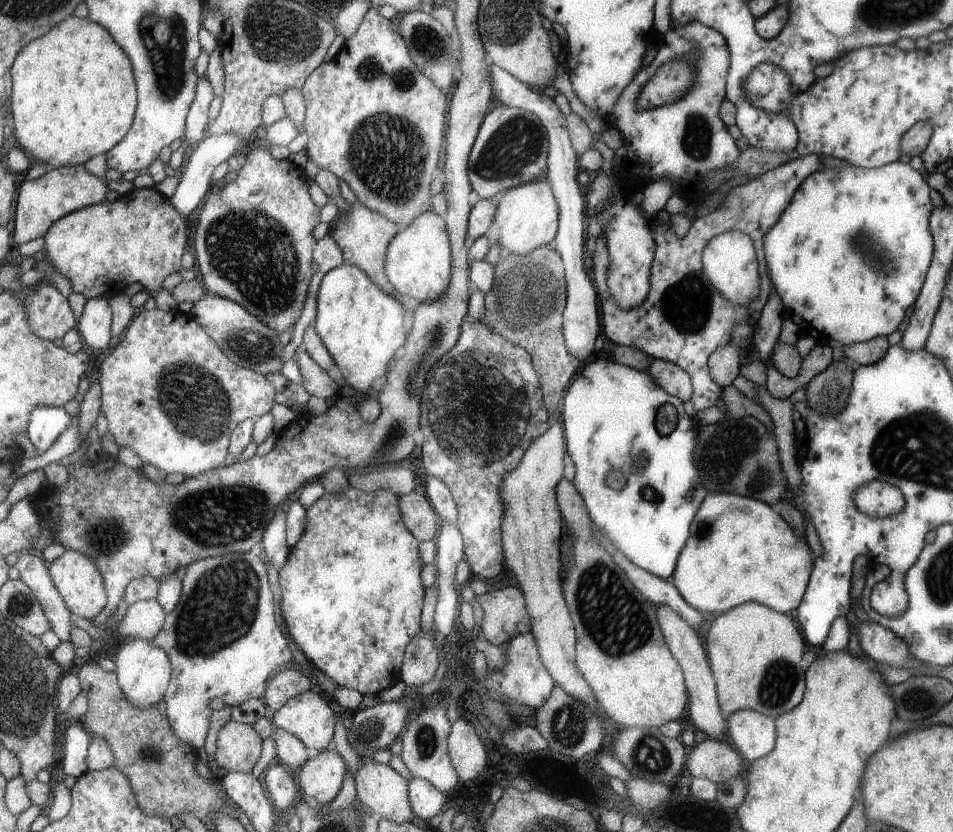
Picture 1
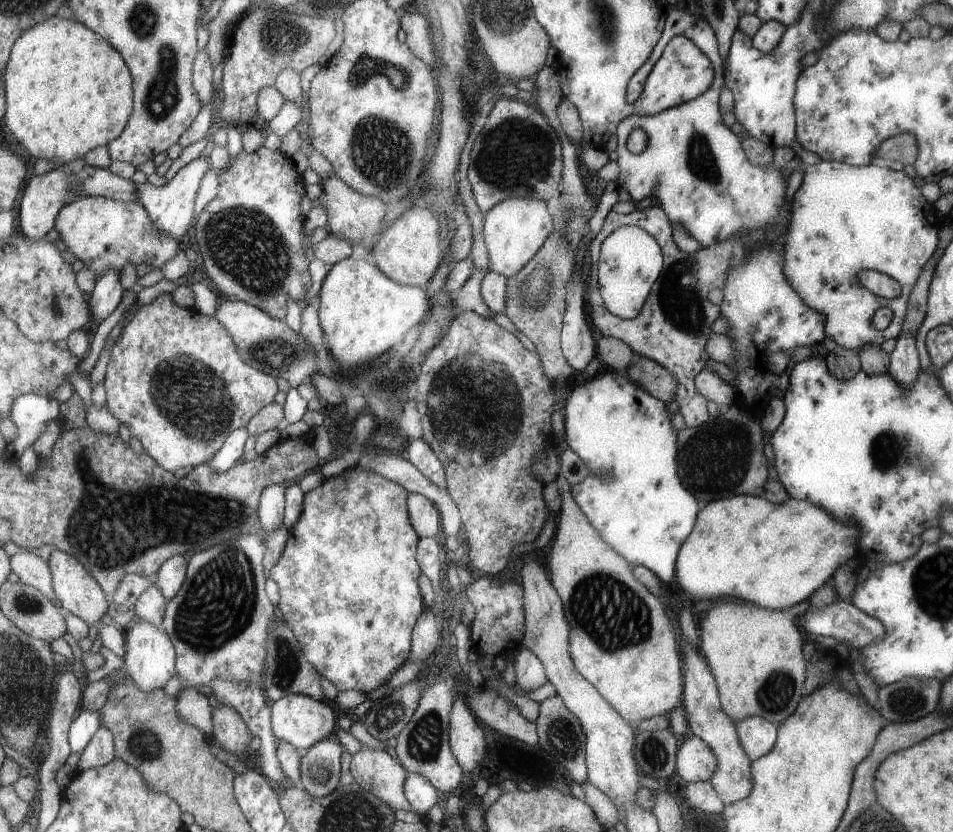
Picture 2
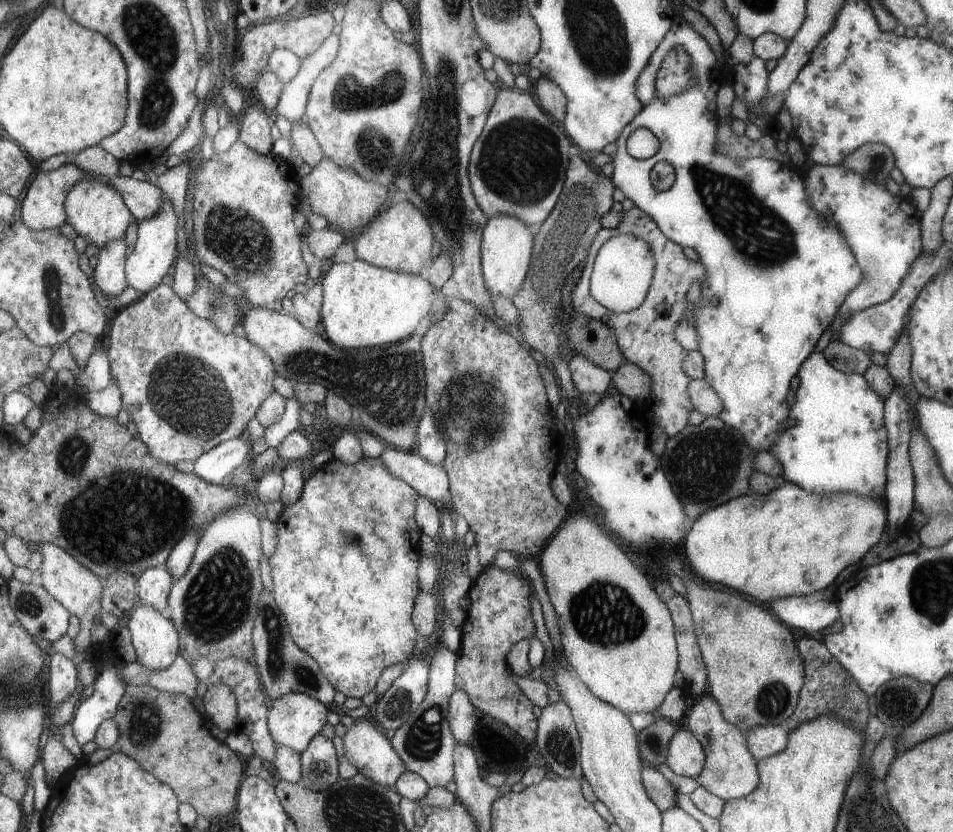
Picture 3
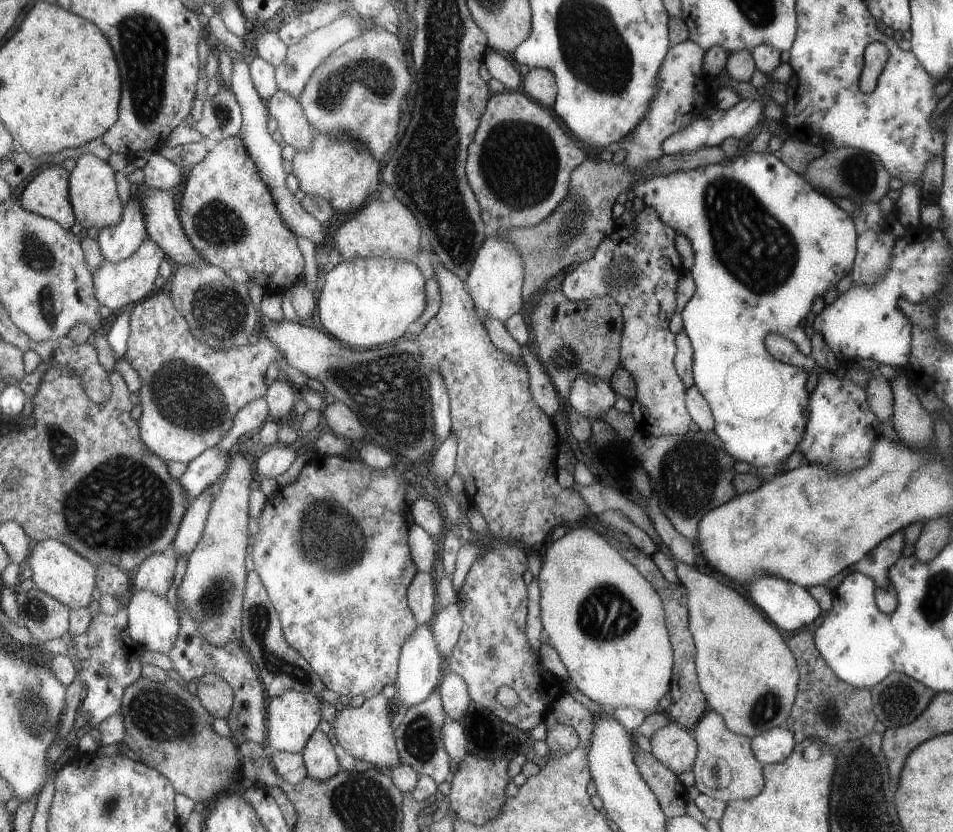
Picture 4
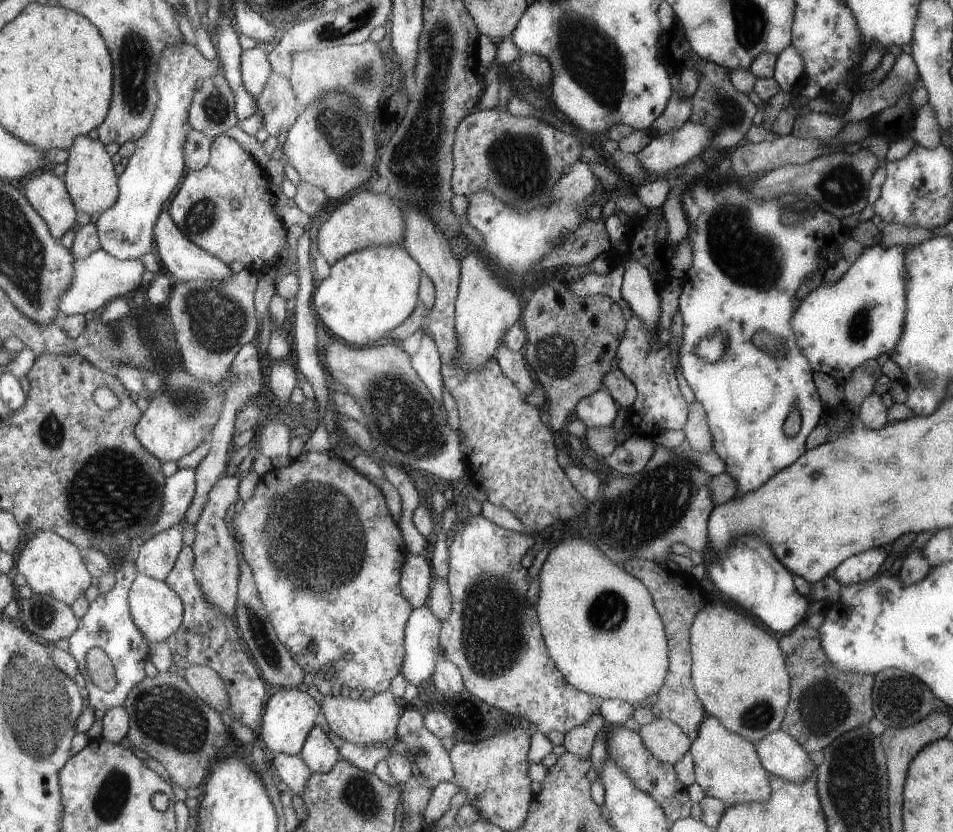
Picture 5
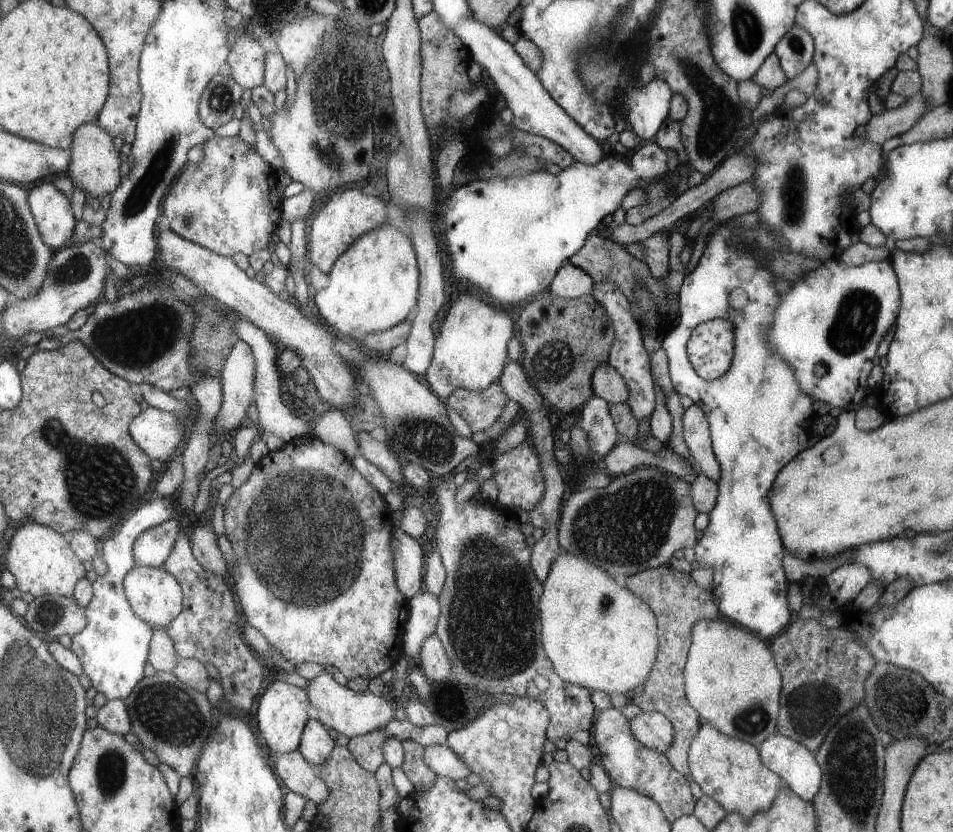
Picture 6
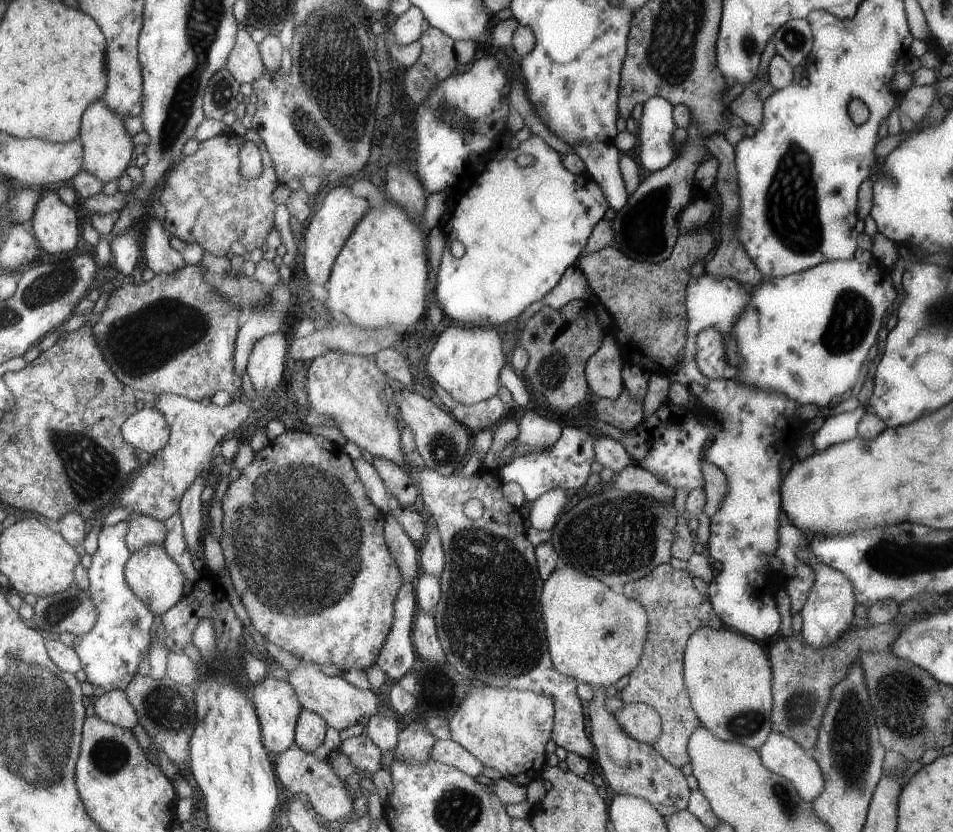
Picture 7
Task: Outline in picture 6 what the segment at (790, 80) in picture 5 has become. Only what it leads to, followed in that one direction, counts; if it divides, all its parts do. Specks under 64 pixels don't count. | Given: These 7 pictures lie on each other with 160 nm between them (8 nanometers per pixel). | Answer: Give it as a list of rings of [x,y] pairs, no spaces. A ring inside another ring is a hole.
[[[794,24],[775,45],[774,53],[789,80],[801,74],[813,62],[814,39],[809,32]]]

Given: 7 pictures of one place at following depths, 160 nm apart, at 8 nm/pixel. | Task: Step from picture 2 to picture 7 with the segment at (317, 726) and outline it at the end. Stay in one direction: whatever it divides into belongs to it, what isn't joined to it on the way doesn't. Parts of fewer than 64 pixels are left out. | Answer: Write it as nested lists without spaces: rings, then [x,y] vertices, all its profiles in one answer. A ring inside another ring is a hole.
[[[266,676],[255,687],[254,704],[262,723],[263,745],[269,753],[281,755],[296,744],[296,726],[299,714],[302,714],[302,703],[299,701],[295,688],[288,681],[276,680]]]

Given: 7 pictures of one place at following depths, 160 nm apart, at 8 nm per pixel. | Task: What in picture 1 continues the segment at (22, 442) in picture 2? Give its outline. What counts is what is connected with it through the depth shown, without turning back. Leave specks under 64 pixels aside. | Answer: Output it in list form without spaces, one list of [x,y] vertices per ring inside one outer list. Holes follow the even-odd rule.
[[[37,407],[31,415],[27,435],[36,447],[35,457],[45,454],[72,421],[63,407]]]

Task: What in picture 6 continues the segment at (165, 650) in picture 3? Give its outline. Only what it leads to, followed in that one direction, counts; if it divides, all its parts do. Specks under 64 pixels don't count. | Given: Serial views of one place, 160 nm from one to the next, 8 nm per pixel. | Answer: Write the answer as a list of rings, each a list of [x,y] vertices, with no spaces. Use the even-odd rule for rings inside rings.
[[[136,565],[127,574],[124,586],[134,611],[139,615],[139,618],[150,622],[155,630],[167,629],[184,609],[185,595],[182,584],[164,566],[156,569],[155,567]]]

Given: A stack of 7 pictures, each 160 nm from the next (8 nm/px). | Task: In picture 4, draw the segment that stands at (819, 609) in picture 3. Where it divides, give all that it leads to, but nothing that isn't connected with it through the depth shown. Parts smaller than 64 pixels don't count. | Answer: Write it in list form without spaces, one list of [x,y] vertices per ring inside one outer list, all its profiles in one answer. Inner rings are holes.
[[[761,575],[747,586],[747,594],[753,600],[755,606],[762,610],[779,630],[784,630],[785,633],[799,631],[801,626],[806,627],[809,622],[817,619],[817,614],[821,612],[817,602],[805,592],[804,588],[799,588],[796,584],[788,583],[783,579],[771,577],[770,575]]]

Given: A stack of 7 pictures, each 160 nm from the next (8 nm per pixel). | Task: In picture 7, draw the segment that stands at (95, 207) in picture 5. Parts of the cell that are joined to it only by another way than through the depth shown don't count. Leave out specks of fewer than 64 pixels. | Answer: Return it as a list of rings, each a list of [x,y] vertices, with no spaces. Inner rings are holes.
[[[101,98],[87,109],[82,118],[80,137],[85,149],[82,170],[93,173],[103,182],[119,180],[133,160],[133,150],[139,151],[134,138],[123,126],[125,119],[106,105]]]

